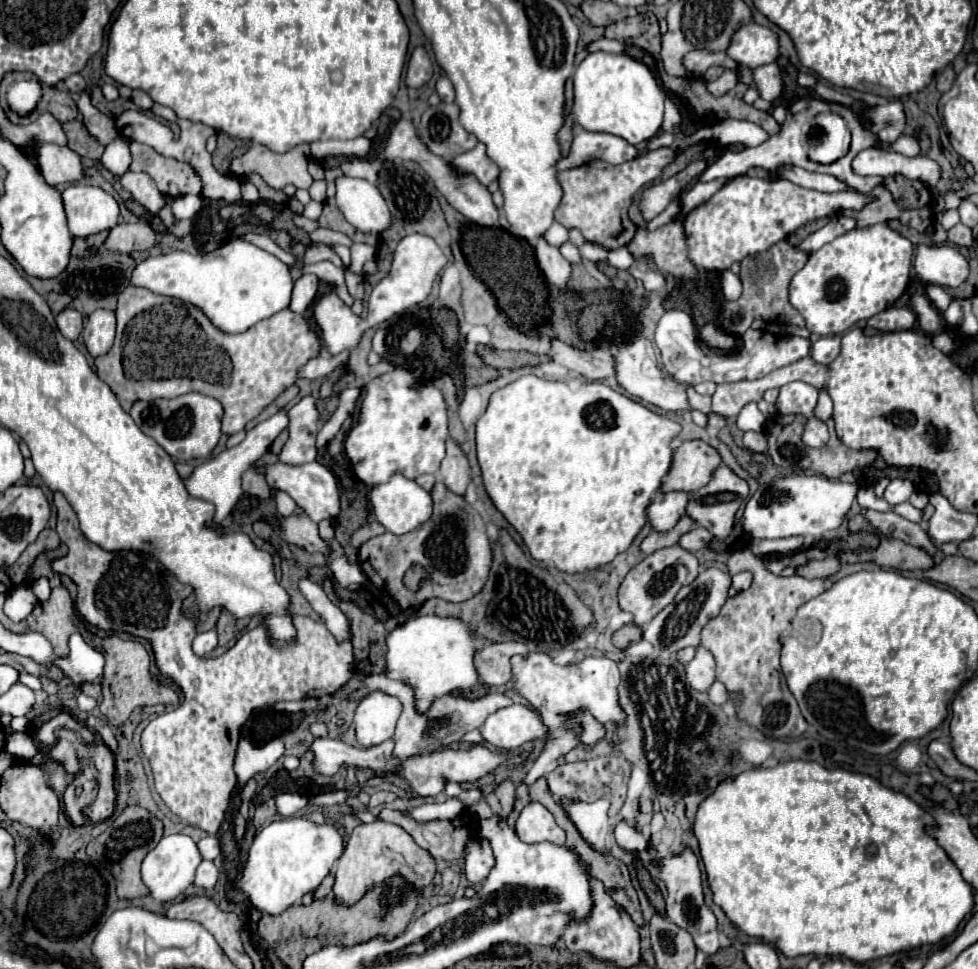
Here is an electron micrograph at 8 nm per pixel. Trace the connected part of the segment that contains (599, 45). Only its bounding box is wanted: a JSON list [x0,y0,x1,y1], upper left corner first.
[584,39,624,53]

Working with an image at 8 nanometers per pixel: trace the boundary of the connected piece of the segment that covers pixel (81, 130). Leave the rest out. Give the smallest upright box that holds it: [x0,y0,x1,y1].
[62,119,104,159]

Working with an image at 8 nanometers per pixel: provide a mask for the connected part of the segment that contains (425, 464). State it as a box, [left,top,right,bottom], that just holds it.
[344,367,448,485]

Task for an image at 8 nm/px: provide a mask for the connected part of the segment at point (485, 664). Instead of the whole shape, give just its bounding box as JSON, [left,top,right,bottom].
[474,641,528,685]

